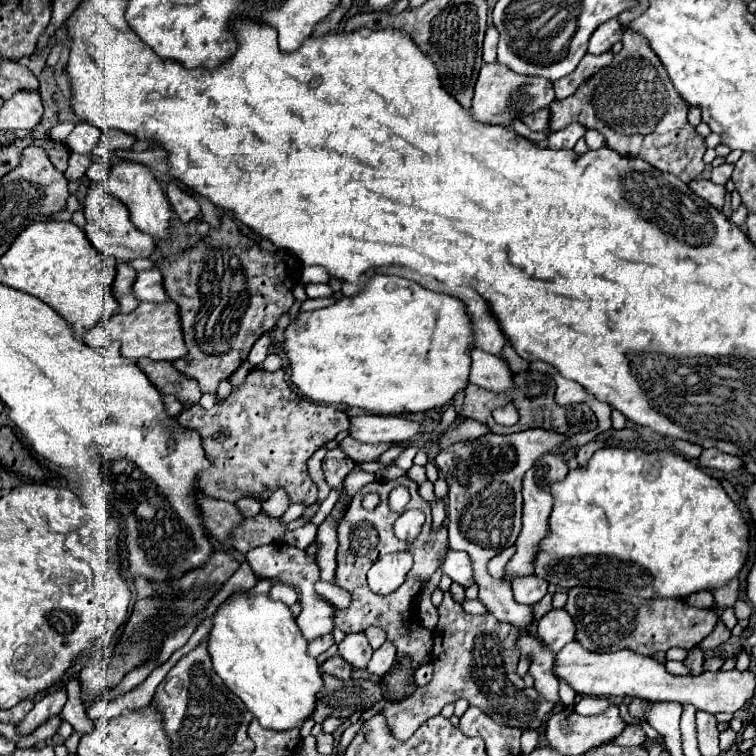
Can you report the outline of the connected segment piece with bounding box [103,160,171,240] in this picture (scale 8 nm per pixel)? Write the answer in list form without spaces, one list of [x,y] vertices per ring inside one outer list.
[[[121,160],[111,168],[111,174],[107,178],[107,182],[103,182],[103,186],[115,196],[119,198],[129,214],[131,214],[131,222],[145,234],[151,234],[157,240],[167,240],[169,238],[169,218],[171,218],[171,206],[167,202],[165,192],[161,190],[155,174],[145,166],[139,164],[135,160]]]

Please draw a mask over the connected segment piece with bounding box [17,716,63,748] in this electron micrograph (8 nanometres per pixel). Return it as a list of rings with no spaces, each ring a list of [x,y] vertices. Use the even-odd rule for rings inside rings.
[[[51,716],[51,720],[45,720],[45,722],[43,722],[35,732],[33,732],[33,736],[23,738],[17,746],[19,746],[19,748],[29,748],[29,746],[35,746],[35,744],[37,744],[37,742],[41,742],[41,740],[51,738],[53,734],[57,734],[57,730],[59,730],[61,722],[63,722],[63,718],[61,718],[61,716]]]

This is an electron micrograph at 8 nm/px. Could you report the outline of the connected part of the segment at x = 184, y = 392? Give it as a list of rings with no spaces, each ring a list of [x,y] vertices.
[[[141,358],[137,360],[137,364],[143,372],[147,370],[149,380],[155,384],[155,388],[159,388],[161,394],[175,394],[185,406],[199,402],[201,398],[199,384],[183,376],[179,370],[175,370],[171,362],[155,362],[149,358]]]

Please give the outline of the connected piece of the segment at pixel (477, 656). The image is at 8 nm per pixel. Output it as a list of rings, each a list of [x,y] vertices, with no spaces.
[[[445,592],[445,598],[443,598],[443,602],[441,602],[441,606],[437,610],[439,610],[439,624],[433,630],[433,640],[435,642],[433,642],[433,658],[431,658],[431,664],[433,664],[433,678],[431,678],[431,682],[425,684],[425,686],[421,686],[421,688],[417,688],[411,694],[411,698],[405,698],[401,702],[381,700],[379,706],[375,706],[373,710],[363,712],[361,718],[367,720],[367,718],[383,712],[387,716],[387,724],[389,724],[391,732],[395,732],[395,736],[399,740],[407,740],[407,738],[413,736],[413,732],[427,718],[439,714],[445,704],[457,702],[459,698],[465,698],[465,700],[469,700],[469,704],[481,708],[483,712],[487,712],[499,724],[515,726],[519,730],[545,726],[547,714],[551,714],[557,704],[545,702],[545,700],[541,700],[535,694],[529,694],[529,698],[527,698],[523,680],[515,674],[515,668],[517,668],[517,662],[519,662],[519,652],[515,652],[515,636],[519,636],[519,632],[525,632],[525,630],[519,630],[519,628],[515,628],[511,624],[503,624],[503,622],[495,620],[495,616],[491,616],[491,612],[485,612],[485,614],[479,614],[479,616],[467,614],[461,608],[461,604],[451,598],[451,592]]]

